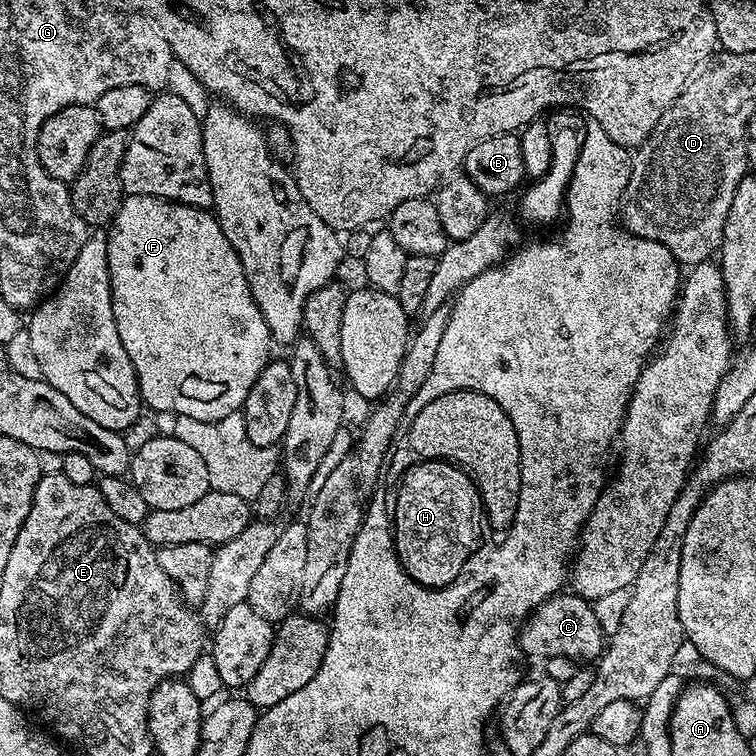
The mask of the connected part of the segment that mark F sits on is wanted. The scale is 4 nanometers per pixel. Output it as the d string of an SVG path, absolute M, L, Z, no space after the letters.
M125 195L124 201L120 203L116 219L112 221L106 235L110 258L114 322L118 326L118 338L122 338L122 346L126 346L126 354L130 354L130 362L134 362L141 401L147 407L149 404L156 412L172 412L173 417L198 418L202 422L214 422L240 412L246 402L246 394L250 394L250 386L254 386L254 378L258 378L258 374L262 374L262 370L268 365L270 359L268 347L273 347L274 341L268 332L266 318L262 318L262 310L258 310L250 294L250 286L246 282L242 262L234 246L230 246L226 234L222 234L222 226L217 222L215 215L203 208L175 204L172 200L163 200L153 196Z

